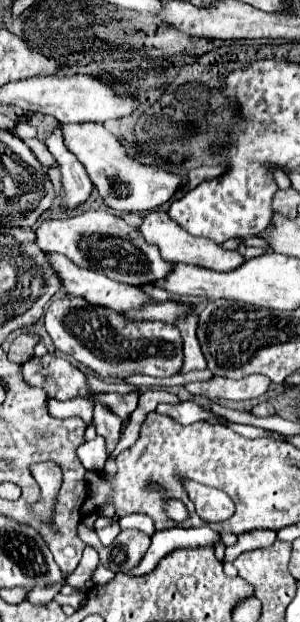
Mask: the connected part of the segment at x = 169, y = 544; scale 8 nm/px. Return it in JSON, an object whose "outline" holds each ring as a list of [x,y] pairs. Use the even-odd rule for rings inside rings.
{"outline":[[[173,527],[165,531],[155,531],[151,537],[151,547],[139,561],[129,571],[123,571],[127,575],[145,575],[155,569],[155,565],[171,551],[175,549],[185,549],[185,547],[195,547],[195,545],[215,545],[219,541],[219,533],[215,533],[209,527]]]}

